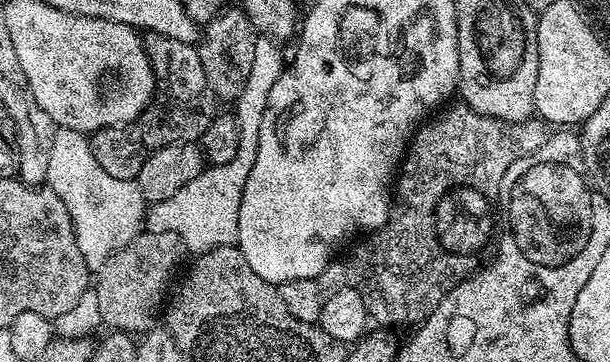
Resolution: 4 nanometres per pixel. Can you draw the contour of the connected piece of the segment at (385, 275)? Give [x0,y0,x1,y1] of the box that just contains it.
[325,102,548,325]

